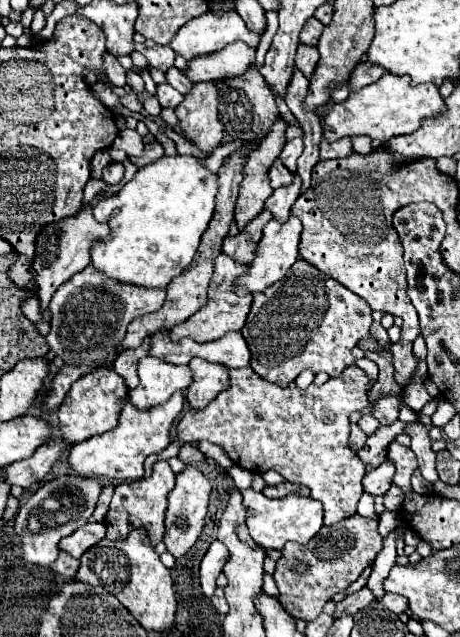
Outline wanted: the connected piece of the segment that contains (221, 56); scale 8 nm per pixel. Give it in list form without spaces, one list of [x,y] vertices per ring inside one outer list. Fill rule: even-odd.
[[[238,41],[234,45],[226,45],[226,49],[212,53],[210,57],[192,57],[188,67],[182,71],[192,83],[200,81],[216,81],[230,75],[242,75],[250,63],[254,63],[256,49]]]

